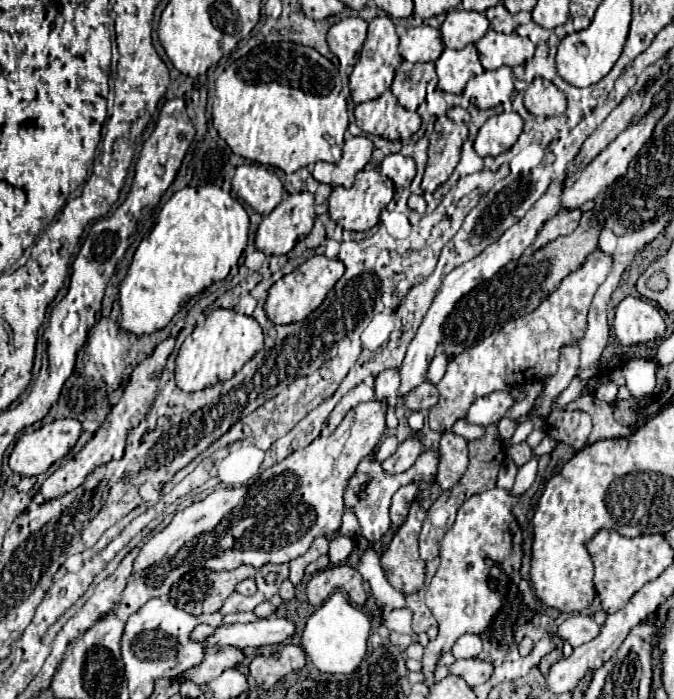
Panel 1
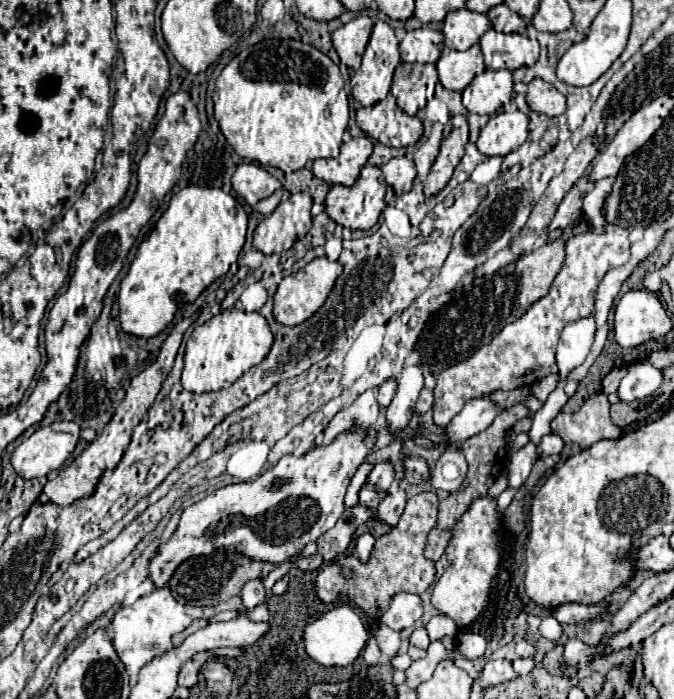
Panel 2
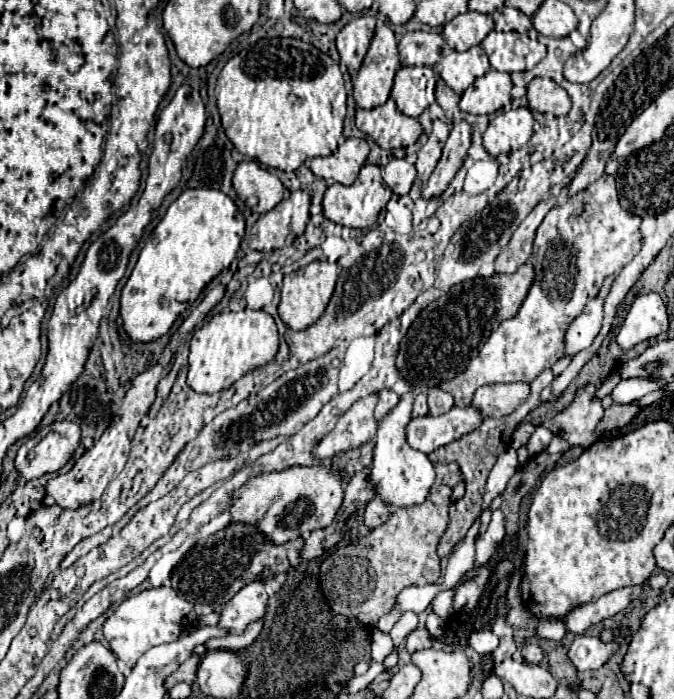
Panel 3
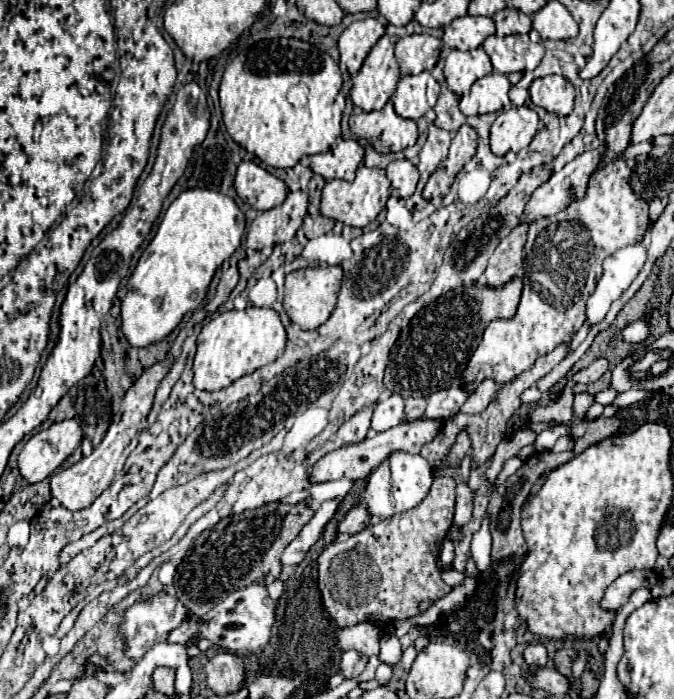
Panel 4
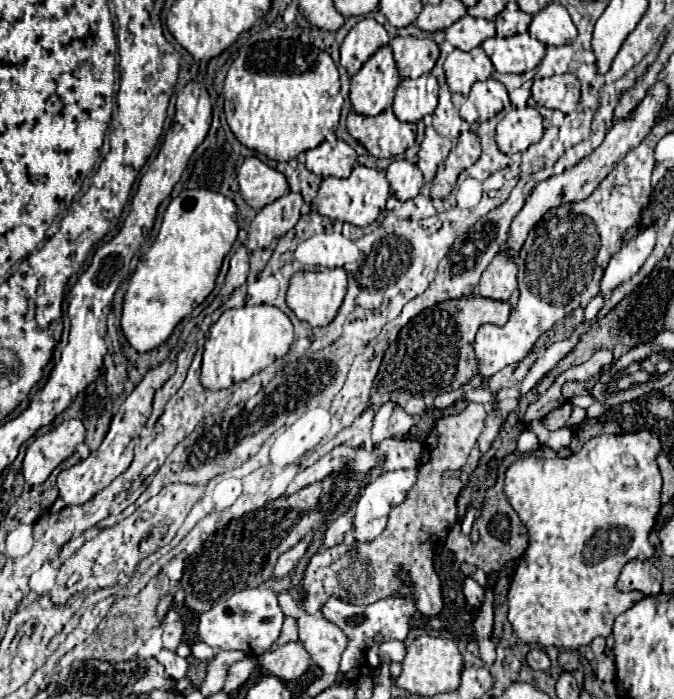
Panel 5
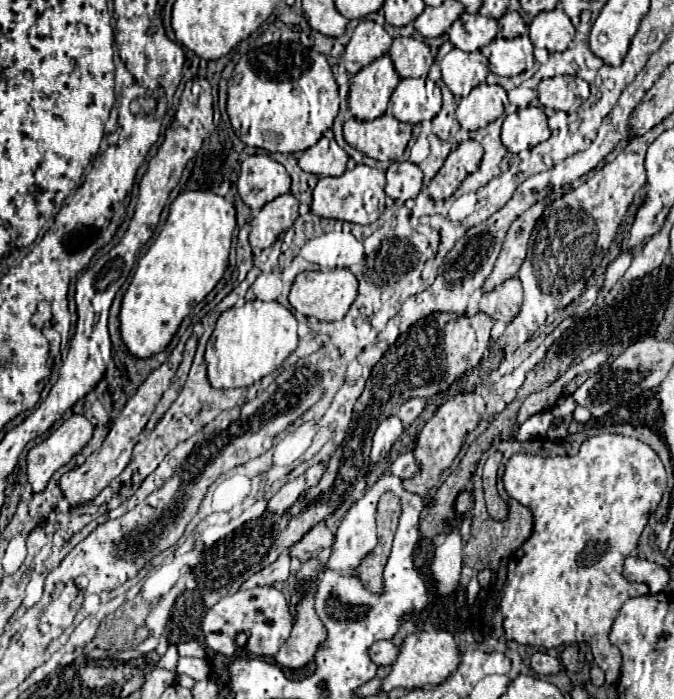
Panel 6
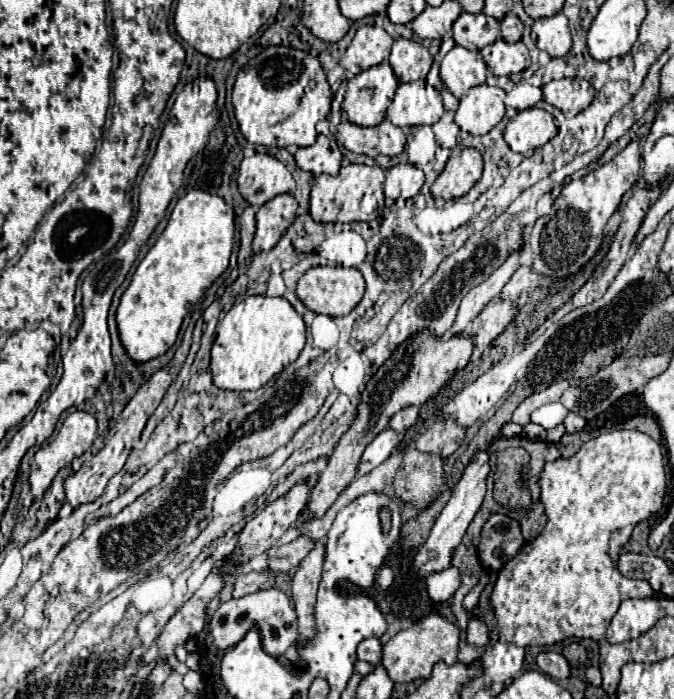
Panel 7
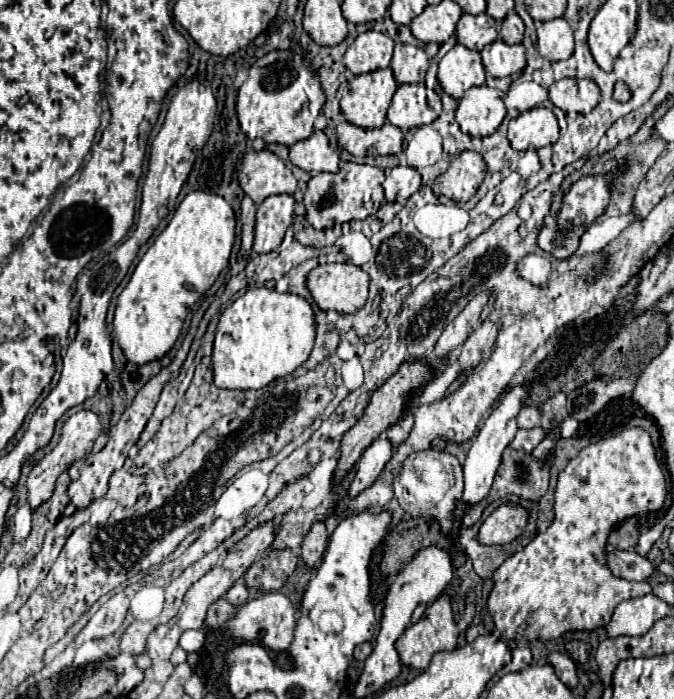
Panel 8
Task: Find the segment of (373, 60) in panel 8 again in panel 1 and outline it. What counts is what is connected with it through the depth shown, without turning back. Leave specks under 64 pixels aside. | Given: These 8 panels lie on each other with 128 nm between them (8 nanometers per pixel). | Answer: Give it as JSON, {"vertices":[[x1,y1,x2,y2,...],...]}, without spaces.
{"vertices":[[354,16,340,20,328,30,328,46,334,52,334,56,338,56,342,68,354,66,358,62,362,44,366,40,366,30,366,20]]}

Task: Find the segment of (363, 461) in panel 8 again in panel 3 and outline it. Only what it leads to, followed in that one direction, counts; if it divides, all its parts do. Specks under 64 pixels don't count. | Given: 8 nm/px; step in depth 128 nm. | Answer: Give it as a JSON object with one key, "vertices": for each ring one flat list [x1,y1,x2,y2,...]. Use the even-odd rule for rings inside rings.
{"vertices":[[438,387,430,388,427,402,429,414,432,416,446,414,448,410,454,408,454,398,452,398,452,394,448,394,448,392,444,392,444,390,440,390],[382,390,378,394,378,404,376,404,376,412,374,412,376,420,380,422,396,404,398,404,398,396,392,390]]}

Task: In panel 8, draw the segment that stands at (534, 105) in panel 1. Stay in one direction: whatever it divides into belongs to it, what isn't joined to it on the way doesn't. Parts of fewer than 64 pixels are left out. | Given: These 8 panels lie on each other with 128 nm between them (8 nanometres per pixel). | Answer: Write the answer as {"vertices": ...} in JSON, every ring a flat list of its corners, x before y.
{"vertices":[[564,78,554,82,548,92,552,104,564,112,588,114,600,102,600,88,594,80]]}

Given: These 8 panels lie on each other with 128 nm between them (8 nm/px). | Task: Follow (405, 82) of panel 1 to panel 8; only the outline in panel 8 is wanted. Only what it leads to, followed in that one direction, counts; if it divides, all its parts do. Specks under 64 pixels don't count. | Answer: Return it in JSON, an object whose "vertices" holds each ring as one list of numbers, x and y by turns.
{"vertices":[[424,84,398,86,392,104,388,108,388,122,406,132,416,126,432,124,442,110,441,98,433,90,427,89,426,98]]}

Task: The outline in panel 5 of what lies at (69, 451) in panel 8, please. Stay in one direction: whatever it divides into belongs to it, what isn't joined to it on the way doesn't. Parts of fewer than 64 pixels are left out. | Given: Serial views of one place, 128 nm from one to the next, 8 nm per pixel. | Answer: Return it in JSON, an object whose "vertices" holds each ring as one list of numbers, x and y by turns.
{"vertices":[[66,420,52,428,44,436,38,436,28,444,24,456,22,474,30,486,42,484,52,470,66,458,70,458,80,442,86,438,86,428,80,420]]}

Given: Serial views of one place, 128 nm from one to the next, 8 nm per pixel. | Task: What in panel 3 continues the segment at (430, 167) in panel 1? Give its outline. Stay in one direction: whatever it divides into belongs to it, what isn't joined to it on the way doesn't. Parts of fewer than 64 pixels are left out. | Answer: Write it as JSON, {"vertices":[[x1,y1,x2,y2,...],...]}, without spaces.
{"vertices":[[462,120,462,122,454,124,454,128,448,136,448,142,444,146,444,154,442,154,440,162,436,164,436,170,432,172,430,180,422,186,422,196,426,200,432,196,440,196,448,188,452,178,464,164,464,158,470,148,470,138,472,138,472,130,470,130,468,122]]}

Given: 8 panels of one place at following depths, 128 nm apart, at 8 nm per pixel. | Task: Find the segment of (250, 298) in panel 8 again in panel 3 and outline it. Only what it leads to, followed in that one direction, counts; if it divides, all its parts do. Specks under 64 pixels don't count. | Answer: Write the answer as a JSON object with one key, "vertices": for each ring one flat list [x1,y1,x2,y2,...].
{"vertices":[[250,308,240,312,220,312,192,336,188,386,198,394,216,394,226,390,244,374,272,362,278,352,278,344,278,328,268,312]]}

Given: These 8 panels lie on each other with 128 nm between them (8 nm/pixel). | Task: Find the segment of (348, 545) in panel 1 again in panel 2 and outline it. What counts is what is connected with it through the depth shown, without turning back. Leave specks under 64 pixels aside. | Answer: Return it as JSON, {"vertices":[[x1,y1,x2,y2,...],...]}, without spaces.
{"vertices":[[360,502,354,508,346,508,344,514,338,518,336,526,316,540,318,554,326,562,334,560,338,554,344,554,350,540,352,540,352,534,356,530,356,526,364,524,370,516,372,516,372,510,364,504,360,504]]}

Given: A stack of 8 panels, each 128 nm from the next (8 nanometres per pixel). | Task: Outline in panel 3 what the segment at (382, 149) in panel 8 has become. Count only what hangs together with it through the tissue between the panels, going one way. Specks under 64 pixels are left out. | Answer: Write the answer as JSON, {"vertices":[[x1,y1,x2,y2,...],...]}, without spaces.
{"vertices":[[390,98,384,106,372,110,356,110,356,126,370,136,380,148,406,148,412,146,422,134,422,126,416,118,408,118,396,110]]}

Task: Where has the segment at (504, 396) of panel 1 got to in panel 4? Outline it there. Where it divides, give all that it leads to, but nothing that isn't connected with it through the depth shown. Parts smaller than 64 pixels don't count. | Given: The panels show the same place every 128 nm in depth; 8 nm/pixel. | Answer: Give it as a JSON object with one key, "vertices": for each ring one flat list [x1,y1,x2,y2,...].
{"vertices":[[410,420,410,422,404,422,400,426,394,426,392,430,386,430,386,432,380,432,376,434,374,438,366,438,362,442,356,442,356,444,348,444,348,446,342,446,338,450,332,450,328,452,326,456,322,456,308,472,308,478,310,482,332,482,332,480,342,480,342,478,348,478,348,480,360,480,360,478,366,478,370,472,374,472,382,462,388,460,388,456,392,452,408,452,408,454,418,454,422,450,422,446,426,442,430,442,438,432,440,432,440,426,442,422,440,420]]}

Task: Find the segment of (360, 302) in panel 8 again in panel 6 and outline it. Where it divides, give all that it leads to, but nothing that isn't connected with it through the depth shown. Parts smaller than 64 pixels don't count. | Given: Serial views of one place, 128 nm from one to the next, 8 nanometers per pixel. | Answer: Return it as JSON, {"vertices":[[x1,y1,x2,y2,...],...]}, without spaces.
{"vertices":[[334,268,326,272,302,272,296,276,290,290,290,304,294,310,316,320,342,320,358,296,358,280,348,268]]}

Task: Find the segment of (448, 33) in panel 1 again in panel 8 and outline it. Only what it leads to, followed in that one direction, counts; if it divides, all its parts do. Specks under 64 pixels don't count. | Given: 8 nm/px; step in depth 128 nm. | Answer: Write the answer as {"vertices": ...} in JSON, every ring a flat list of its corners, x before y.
{"vertices":[[462,14,456,26,456,38,458,44,480,52,484,46,498,40,498,24,488,14,478,14,478,16]]}

